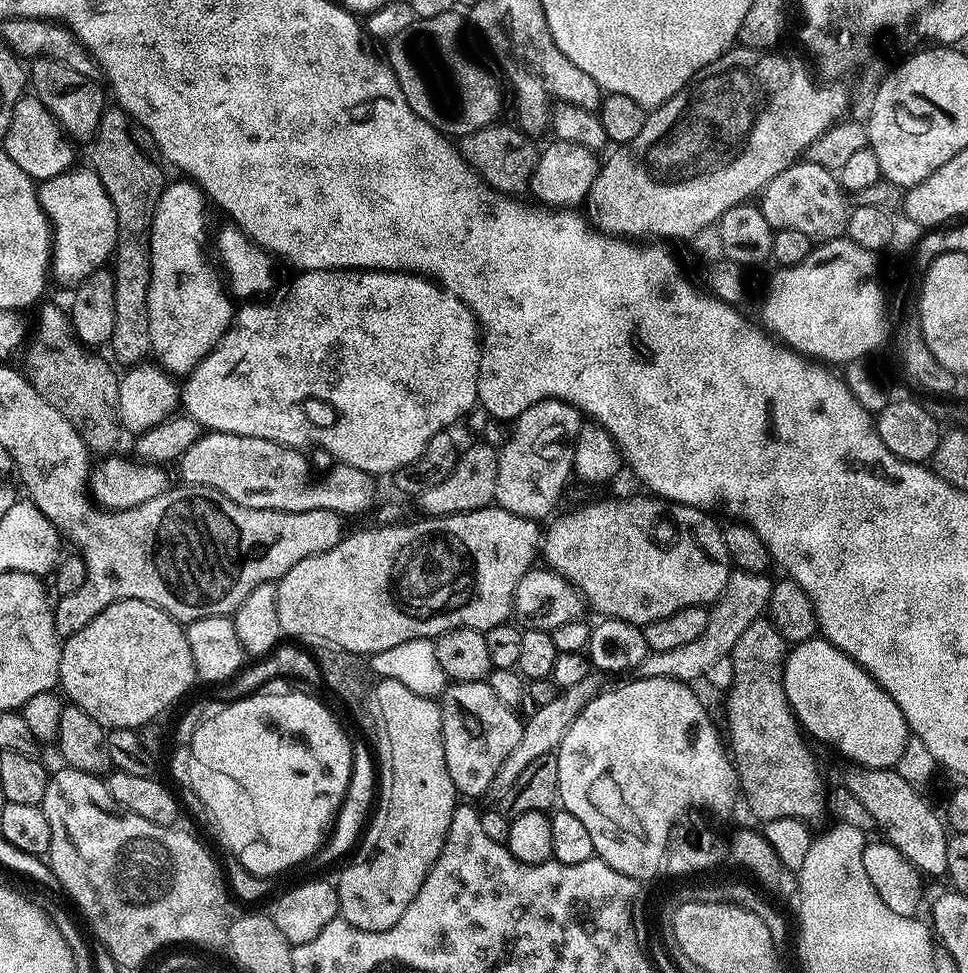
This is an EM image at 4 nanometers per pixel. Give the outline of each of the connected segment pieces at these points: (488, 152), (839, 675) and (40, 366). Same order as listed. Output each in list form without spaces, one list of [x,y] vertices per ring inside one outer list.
[[[493,122],[488,127],[482,130],[474,130],[468,136],[461,136],[458,140],[458,152],[462,157],[464,163],[476,174],[477,177],[492,192],[496,194],[516,194],[520,187],[527,185],[532,179],[532,171],[536,165],[536,157],[538,155],[538,148],[535,148],[533,141],[517,127],[500,124],[501,122]]]
[[[823,638],[803,640],[801,644],[795,645],[784,658],[784,689],[797,722],[813,741],[821,740],[837,748],[846,759],[853,760],[856,763],[853,765],[861,769],[895,769],[910,735],[906,718],[898,702],[886,694],[886,690],[857,660],[851,660],[845,652],[838,650],[838,646]]]
[[[48,304],[40,312],[40,330],[28,358],[26,375],[34,390],[75,426],[88,449],[101,454],[113,451],[111,448],[119,442],[122,433],[118,410],[120,376],[106,361],[81,347],[74,337],[69,313],[56,304]]]

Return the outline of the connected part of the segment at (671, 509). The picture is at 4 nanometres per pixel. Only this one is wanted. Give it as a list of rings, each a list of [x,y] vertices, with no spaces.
[[[643,495],[629,500],[602,500],[578,512],[557,515],[547,525],[542,540],[542,556],[548,559],[547,567],[580,589],[591,611],[593,608],[601,612],[599,615],[604,618],[643,626],[683,608],[715,605],[734,571],[721,521],[716,521],[712,517],[715,515],[703,508]]]

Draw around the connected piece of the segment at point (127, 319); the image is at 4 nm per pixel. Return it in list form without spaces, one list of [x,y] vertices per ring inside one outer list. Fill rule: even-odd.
[[[119,106],[105,107],[96,135],[91,137],[91,144],[91,171],[96,172],[102,186],[106,186],[106,194],[110,194],[110,202],[114,202],[118,218],[116,250],[110,261],[114,278],[114,334],[110,349],[124,366],[131,366],[147,361],[152,351],[148,313],[150,234],[154,210],[166,183],[165,165],[156,151],[151,134]]]

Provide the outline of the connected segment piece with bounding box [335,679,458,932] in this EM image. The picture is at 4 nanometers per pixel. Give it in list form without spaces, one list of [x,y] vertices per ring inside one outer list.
[[[377,679],[368,693],[368,707],[370,723],[376,731],[374,752],[378,757],[378,795],[366,831],[351,857],[353,860],[341,870],[340,880],[335,881],[335,886],[340,903],[339,919],[358,930],[385,932],[396,925],[402,914],[406,914],[406,906],[410,906],[418,890],[422,890],[422,882],[426,882],[426,874],[430,874],[446,842],[458,793],[446,770],[442,714],[433,697],[414,694],[414,690],[402,686],[402,682]]]

